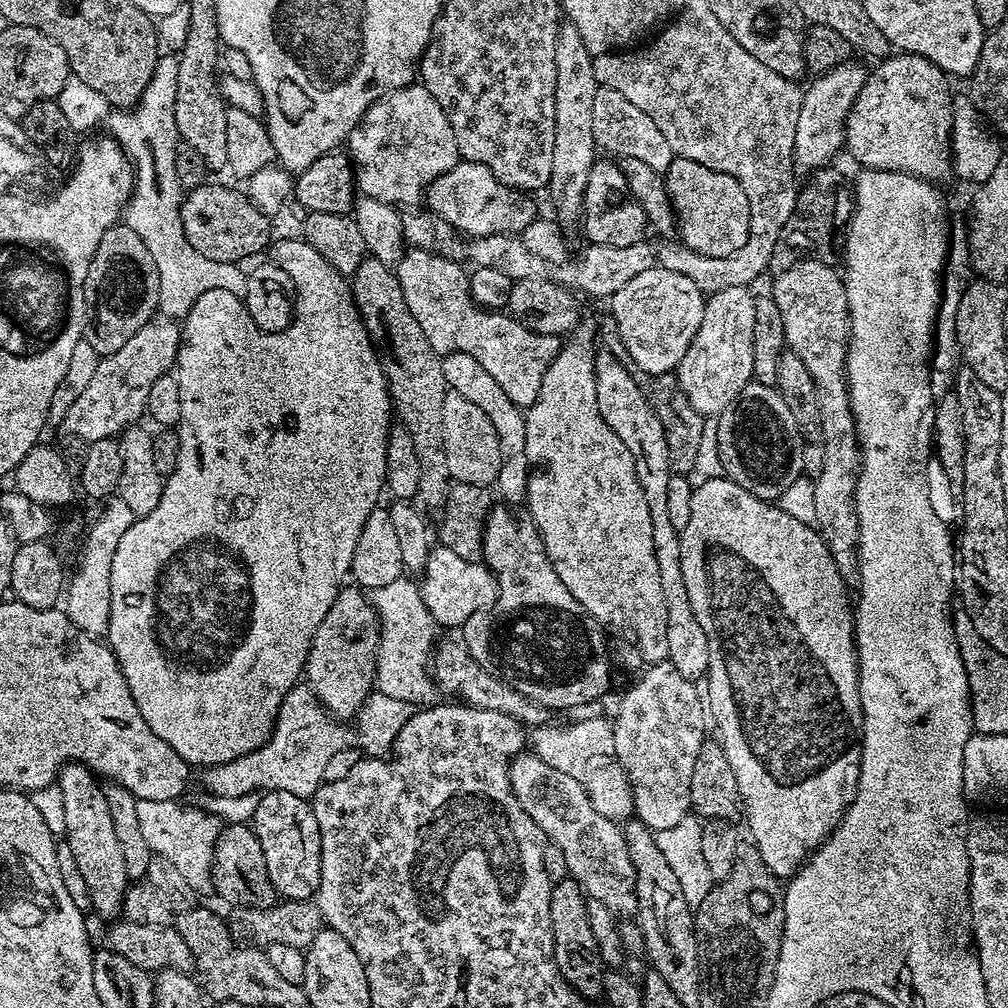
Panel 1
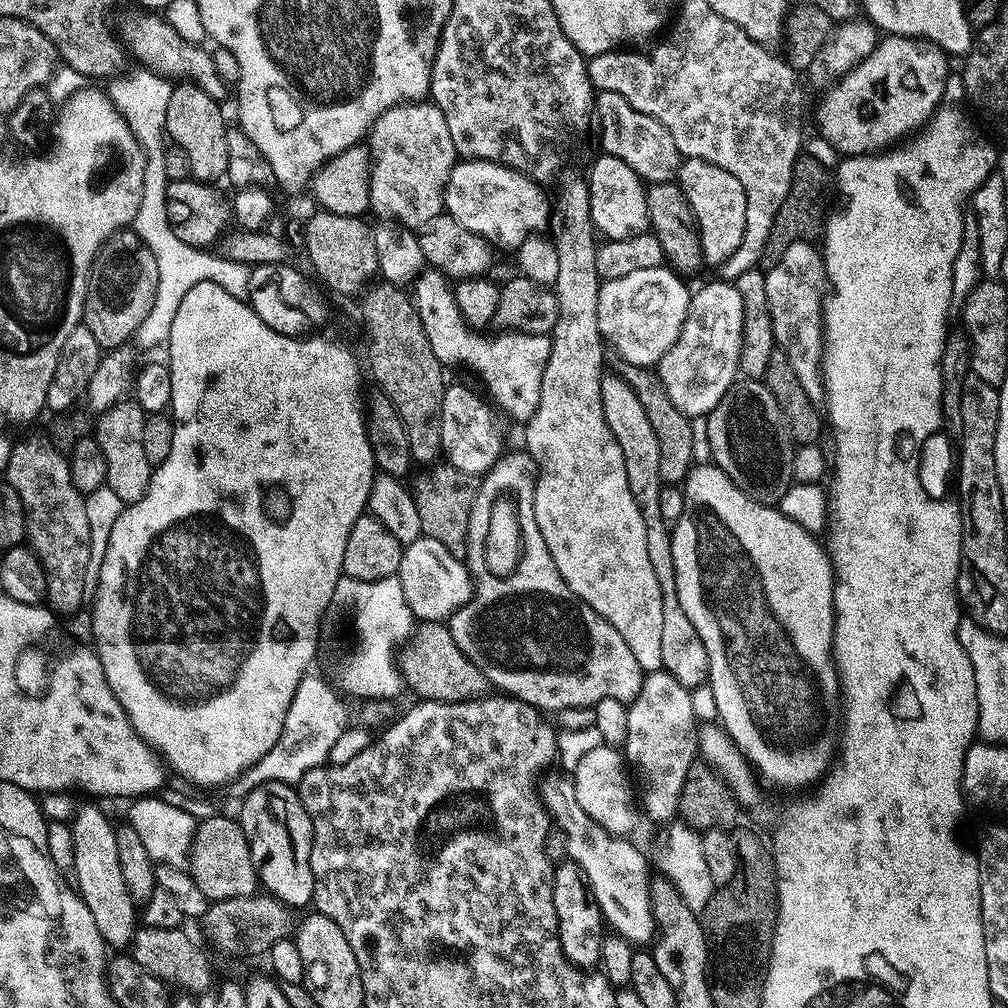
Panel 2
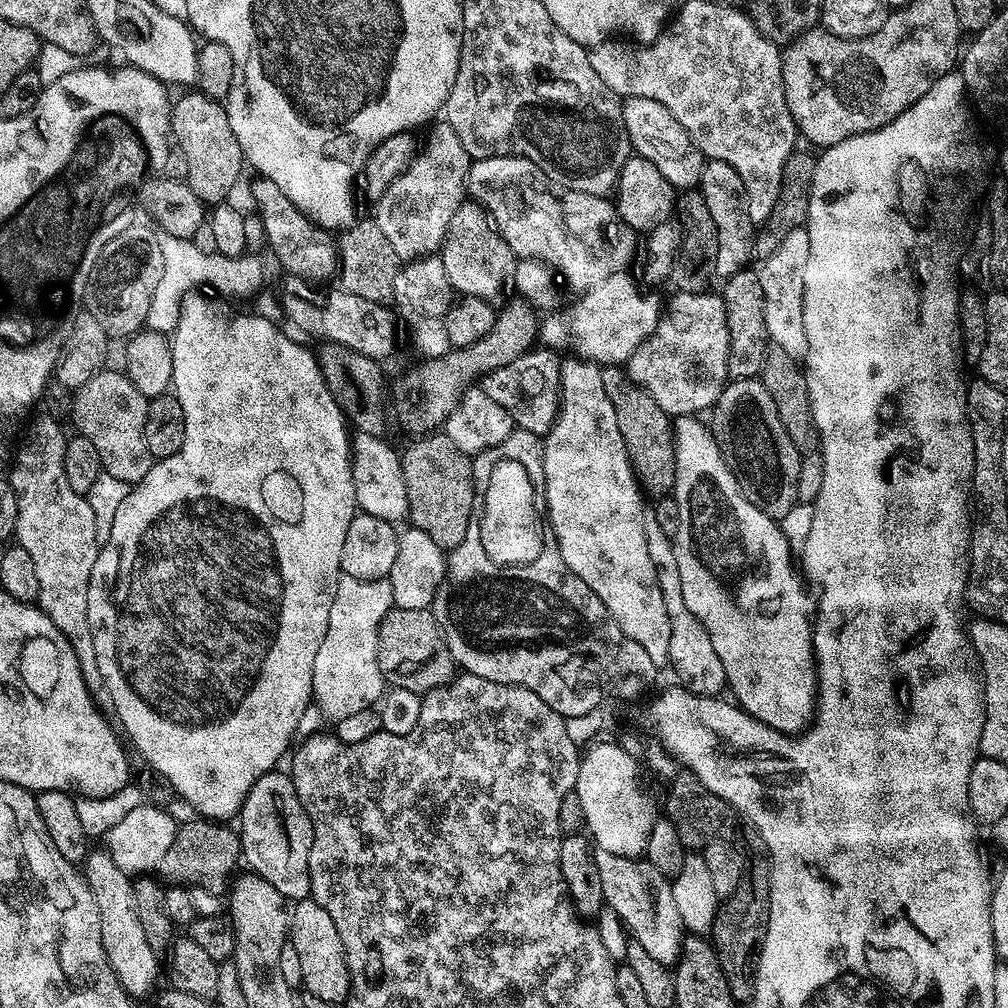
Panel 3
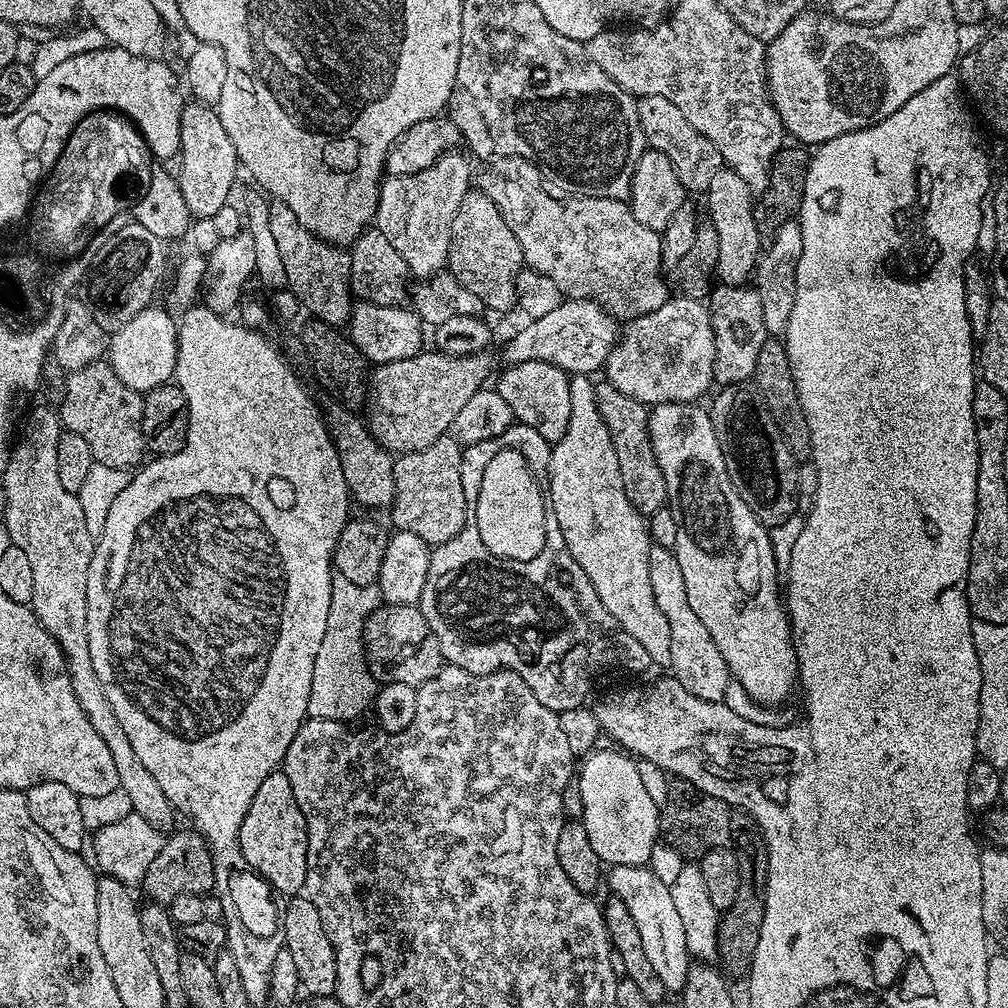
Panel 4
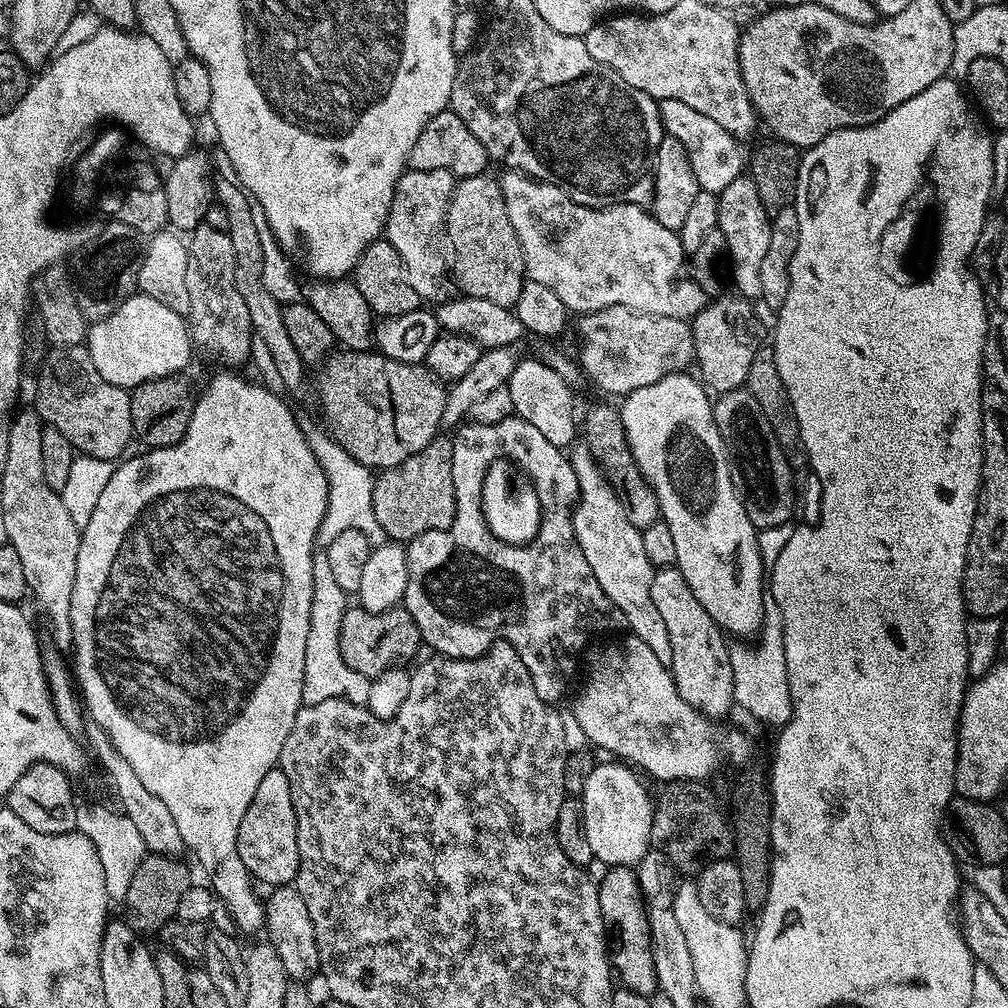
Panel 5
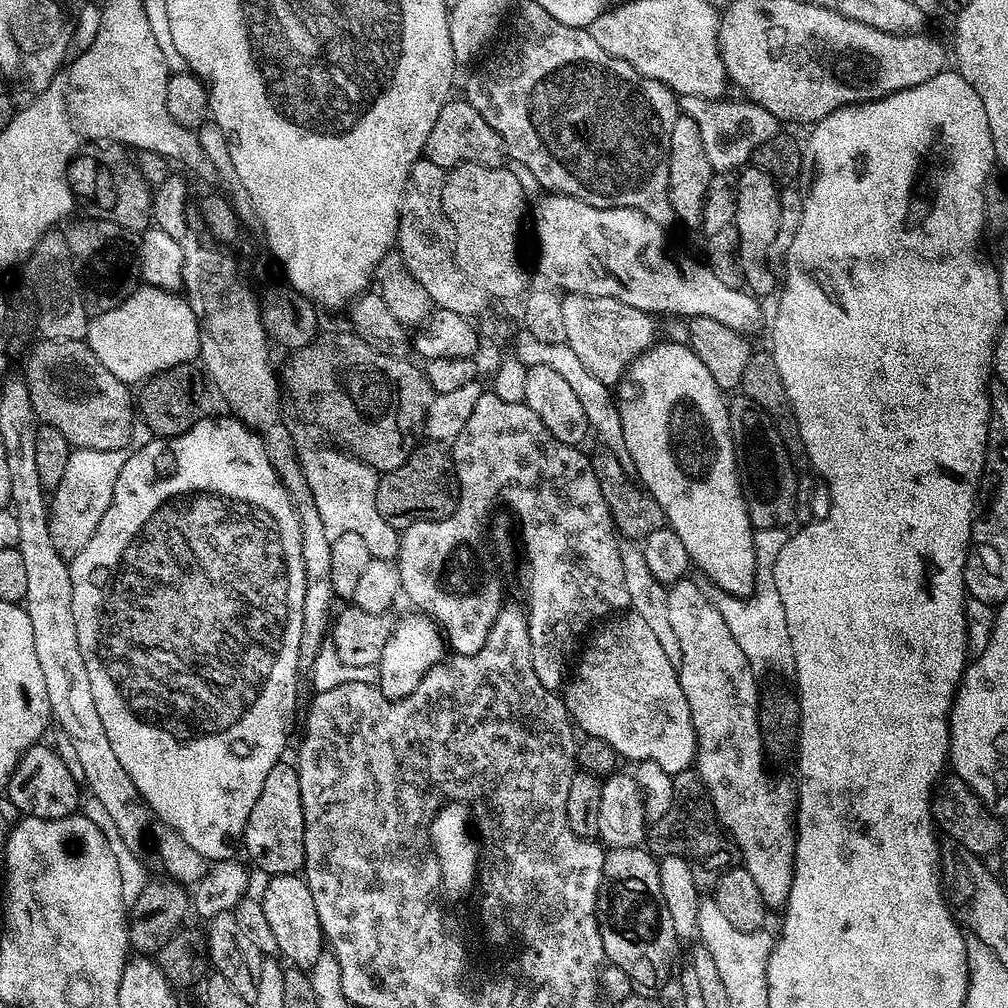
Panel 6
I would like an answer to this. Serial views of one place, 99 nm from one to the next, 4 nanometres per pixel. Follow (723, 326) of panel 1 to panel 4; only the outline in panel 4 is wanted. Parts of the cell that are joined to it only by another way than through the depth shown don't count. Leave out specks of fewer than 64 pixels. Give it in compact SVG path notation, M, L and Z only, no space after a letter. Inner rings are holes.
M673 296L673 300L665 299L658 310L629 319L628 329L623 329L603 366L606 379L622 394L649 406L699 401L699 396L714 384L714 330L707 303Z

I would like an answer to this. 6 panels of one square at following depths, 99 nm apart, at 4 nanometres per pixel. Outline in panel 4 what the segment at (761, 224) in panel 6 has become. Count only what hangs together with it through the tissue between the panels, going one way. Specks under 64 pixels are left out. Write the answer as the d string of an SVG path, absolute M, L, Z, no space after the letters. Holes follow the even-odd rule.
M722 166L710 178L706 189L708 212L714 230L718 230L718 266L716 280L722 284L747 285L753 279L762 255L760 235L756 225L754 194L733 168Z

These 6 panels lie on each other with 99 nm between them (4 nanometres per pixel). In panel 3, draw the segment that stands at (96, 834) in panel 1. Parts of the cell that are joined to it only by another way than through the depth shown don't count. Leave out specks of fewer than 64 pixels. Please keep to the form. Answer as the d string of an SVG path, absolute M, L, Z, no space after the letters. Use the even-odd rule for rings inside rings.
M107 850L92 852L83 857L82 875L98 908L98 922L102 926L102 950L129 997L144 996L156 984L157 949L146 942L146 934L134 910L133 877L122 871Z

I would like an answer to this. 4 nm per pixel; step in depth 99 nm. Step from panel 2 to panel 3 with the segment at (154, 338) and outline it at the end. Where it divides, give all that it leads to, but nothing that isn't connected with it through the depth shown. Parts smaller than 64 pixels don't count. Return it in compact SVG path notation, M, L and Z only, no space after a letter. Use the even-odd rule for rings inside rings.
M160 230L156 232L158 246L162 250L162 278L154 290L145 327L160 335L170 334L177 328L181 301L187 292L199 289L200 284L209 284L211 291L223 299L235 302L257 294L264 284L264 264L259 255L220 256L207 247L199 248L192 240L174 238L174 234Z

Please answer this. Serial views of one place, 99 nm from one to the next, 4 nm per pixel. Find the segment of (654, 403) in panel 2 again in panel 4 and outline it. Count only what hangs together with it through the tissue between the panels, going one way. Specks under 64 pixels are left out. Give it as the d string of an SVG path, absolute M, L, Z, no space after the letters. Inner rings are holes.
M606 378L595 381L594 398L598 402L598 414L602 414L602 422L606 422L606 430L610 430L610 442L614 442L614 454L618 454L618 470L622 474L622 486L626 486L626 498L647 518L654 510L665 507L668 502L666 478L662 478L662 466L658 466L658 458L654 458L654 450L648 433L649 405L630 398L630 394L622 394L618 386L614 386Z

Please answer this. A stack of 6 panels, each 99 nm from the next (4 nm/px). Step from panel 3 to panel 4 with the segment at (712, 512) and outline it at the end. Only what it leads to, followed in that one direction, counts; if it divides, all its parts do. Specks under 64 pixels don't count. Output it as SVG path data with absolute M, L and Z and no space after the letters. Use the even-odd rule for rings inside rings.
M696 402L690 404L657 404L651 409L648 418L648 433L654 450L654 458L658 458L658 466L662 466L662 478L666 478L667 507L672 509L674 522L678 524L678 542L674 551L678 558L678 566L682 566L682 582L686 582L686 599L690 601L690 607L694 609L694 614L698 614L702 626L706 626L710 638L714 638L714 646L718 646L718 654L722 654L722 658L726 658L729 677L737 680L742 688L750 694L750 698L754 698L760 703L775 704L774 702L778 700L786 699L791 694L792 687L794 689L797 687L799 666L792 641L792 624L788 621L788 610L781 593L780 596L776 593L778 565L772 549L772 537L769 529L765 528L760 523L760 519L750 510L750 506L746 506L746 502L742 502L738 490L733 486L728 473L727 459L722 454L722 446L718 446L718 438L714 434L709 409L707 407L699 408L700 406Z

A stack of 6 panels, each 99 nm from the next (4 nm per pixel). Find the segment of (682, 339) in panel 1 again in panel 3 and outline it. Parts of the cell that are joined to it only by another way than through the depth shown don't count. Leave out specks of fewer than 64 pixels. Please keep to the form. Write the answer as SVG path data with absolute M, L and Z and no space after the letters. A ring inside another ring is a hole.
M623 270L601 275L600 280L579 297L580 301L570 313L556 310L543 317L543 343L549 349L561 350L568 339L572 339L581 357L601 366L623 365L655 334L662 315L662 300L660 304L652 293L655 291L645 290L638 280L637 284L635 278Z

